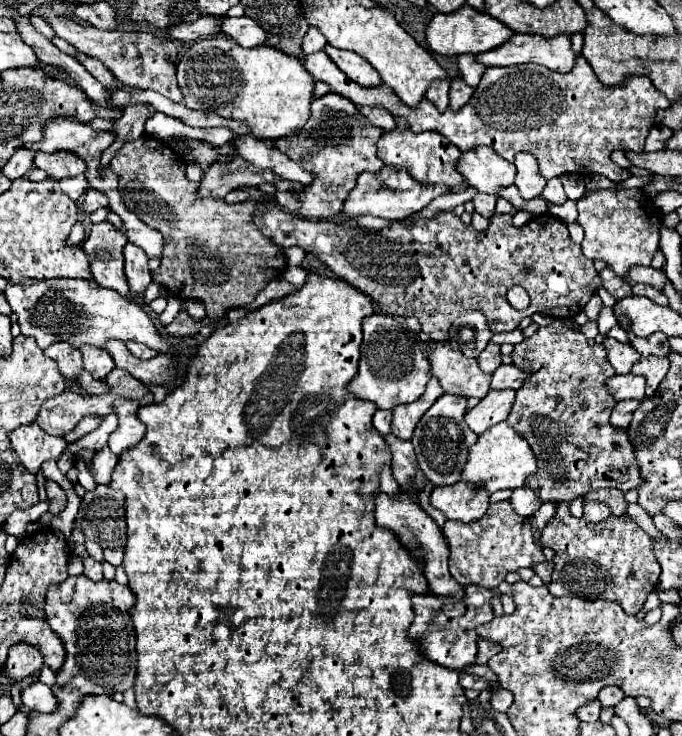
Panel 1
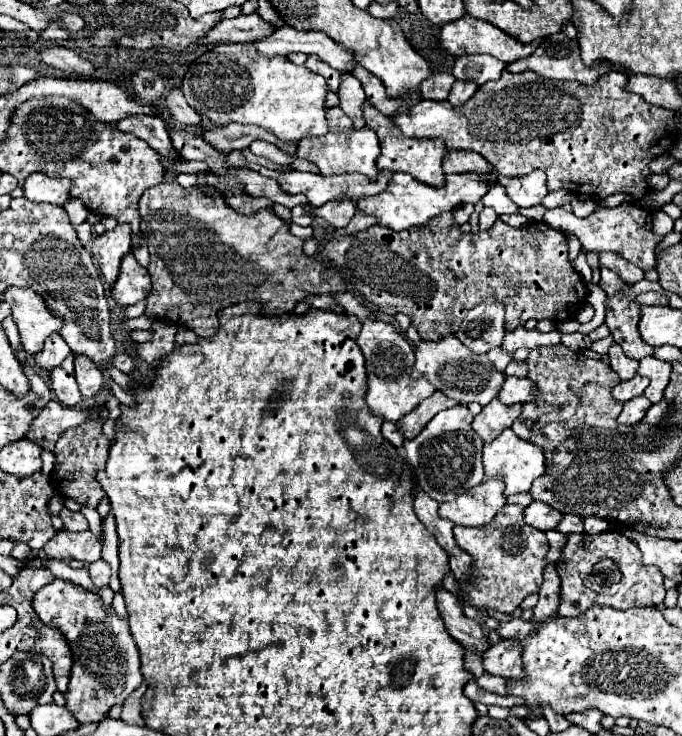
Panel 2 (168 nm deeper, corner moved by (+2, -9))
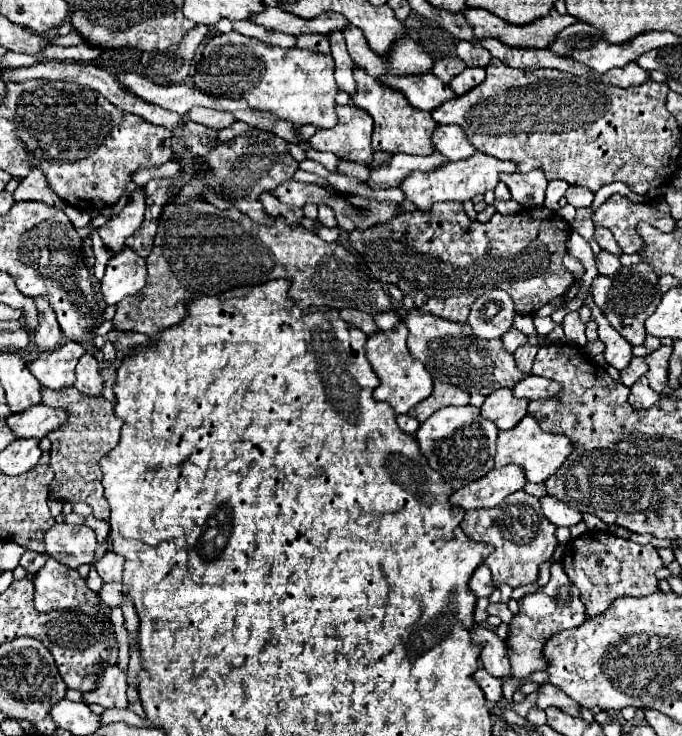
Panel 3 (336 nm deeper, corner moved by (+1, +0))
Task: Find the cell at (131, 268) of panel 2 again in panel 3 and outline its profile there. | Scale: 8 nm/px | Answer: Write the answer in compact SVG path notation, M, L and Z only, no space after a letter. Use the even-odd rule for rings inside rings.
M124 247L106 265L106 275L100 283L106 305L116 305L126 295L136 295L146 285L146 261Z

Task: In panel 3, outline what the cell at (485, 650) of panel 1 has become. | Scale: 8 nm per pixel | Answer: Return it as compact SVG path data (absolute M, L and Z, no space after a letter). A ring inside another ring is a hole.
M560 563L552 565L552 577L544 585L544 589L548 589L548 593L536 591L536 593L524 595L519 601L520 613L514 615L514 619L510 621L510 633L506 639L506 649L508 649L508 659L512 665L512 675L516 679L526 679L534 671L546 669L548 661L542 655L546 641L554 633L558 633L562 629L578 627L586 621L586 609L584 609L584 603L580 601L580 593L576 589L576 585L564 573Z

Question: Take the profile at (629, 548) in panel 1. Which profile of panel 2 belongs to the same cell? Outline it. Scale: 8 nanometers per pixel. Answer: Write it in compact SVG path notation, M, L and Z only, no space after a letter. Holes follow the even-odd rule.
M605 530L595 536L567 534L567 542L561 548L555 568L561 578L559 616L579 616L595 604L607 604L615 610L645 608L661 604L665 598L661 570L645 566L637 544L615 530Z

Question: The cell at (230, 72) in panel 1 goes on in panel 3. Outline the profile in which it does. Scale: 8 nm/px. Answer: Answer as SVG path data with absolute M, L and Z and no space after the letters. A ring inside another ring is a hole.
M236 31L216 35L204 47L202 61L196 67L194 85L214 97L244 97L254 109L272 111L278 117L292 121L296 127L306 123L316 127L334 127L338 121L334 101L338 93L334 61L330 55L322 55L312 49L272 47Z

